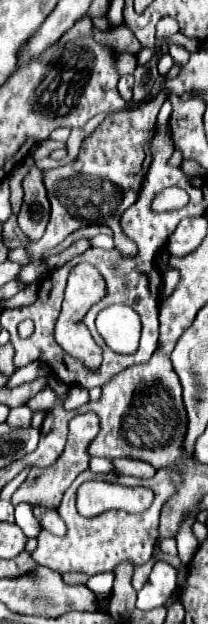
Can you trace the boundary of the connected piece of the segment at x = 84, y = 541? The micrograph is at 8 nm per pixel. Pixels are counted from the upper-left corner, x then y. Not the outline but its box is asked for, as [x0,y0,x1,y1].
[33,470,179,576]

